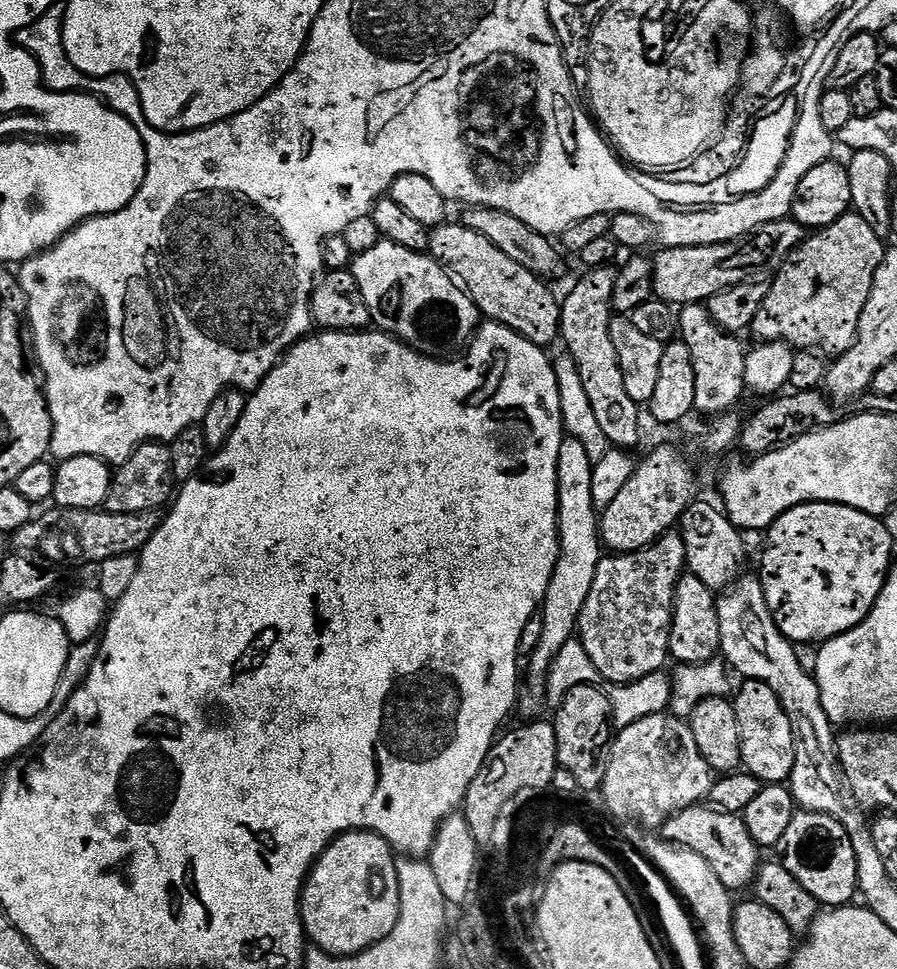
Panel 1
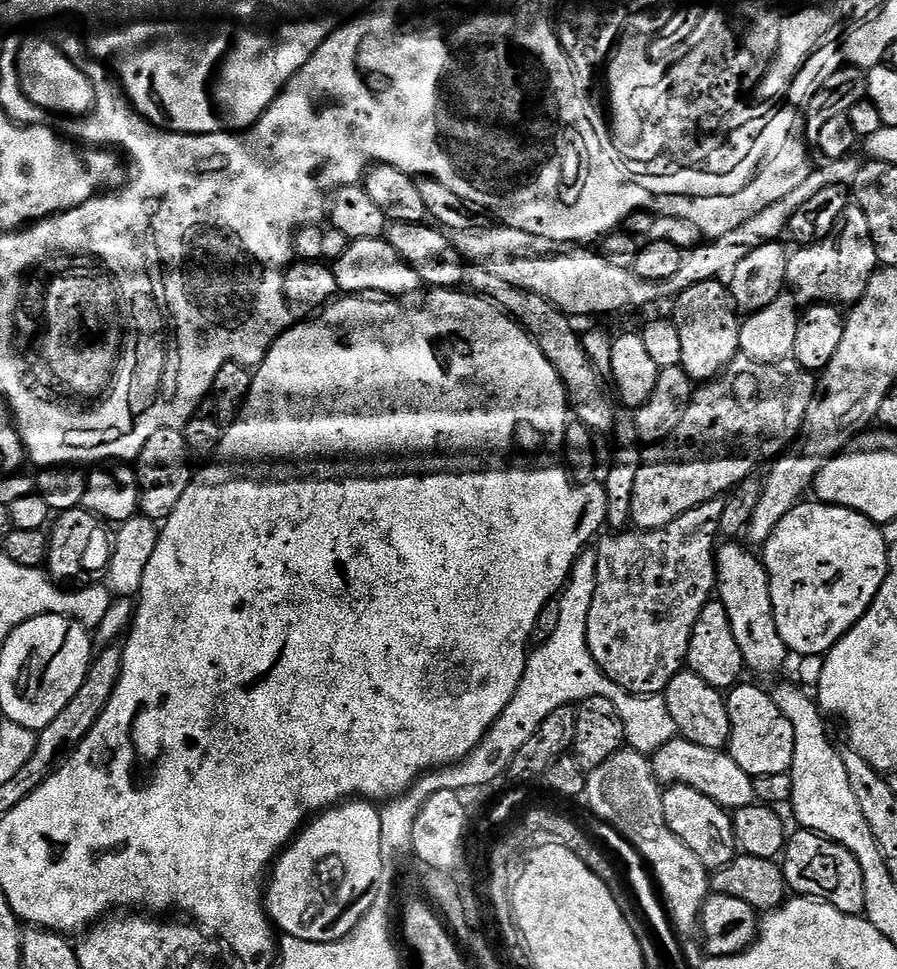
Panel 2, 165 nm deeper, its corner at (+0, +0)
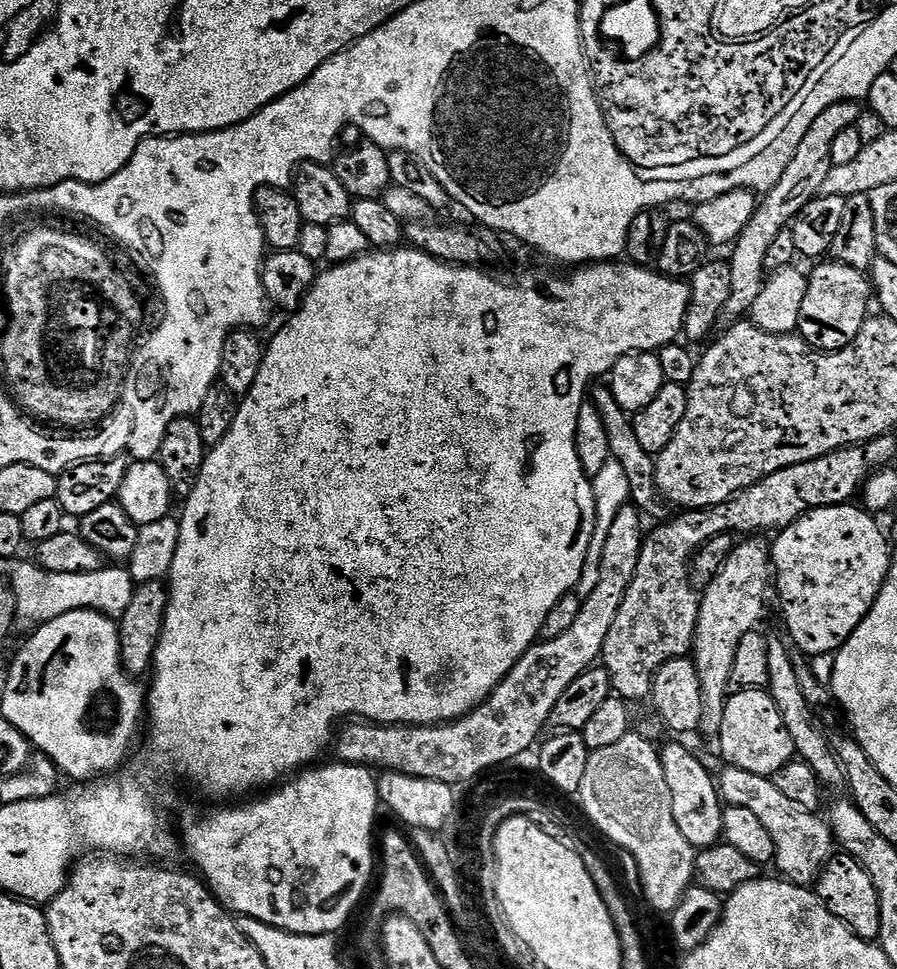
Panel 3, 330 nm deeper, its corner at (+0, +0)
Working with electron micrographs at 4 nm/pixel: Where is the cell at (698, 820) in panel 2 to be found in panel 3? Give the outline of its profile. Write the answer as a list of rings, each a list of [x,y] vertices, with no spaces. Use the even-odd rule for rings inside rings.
[[[668,744],[659,749],[662,774],[670,786],[670,802],[674,806],[674,822],[682,830],[682,838],[694,849],[709,848],[721,843],[724,834],[724,809],[718,780],[684,744]]]

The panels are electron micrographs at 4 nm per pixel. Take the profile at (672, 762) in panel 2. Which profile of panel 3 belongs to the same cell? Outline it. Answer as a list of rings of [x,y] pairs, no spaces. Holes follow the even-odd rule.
[[[731,766],[725,767],[723,770],[725,772],[719,773],[718,776],[718,787],[723,803],[728,806],[742,806],[746,810],[752,811],[762,822],[762,826],[766,826],[766,831],[770,833],[770,838],[774,838],[774,846],[776,847],[774,864],[775,867],[780,867],[779,875],[783,879],[791,880],[793,884],[801,886],[811,885],[825,864],[833,859],[834,837],[832,829],[817,813],[806,810],[803,806],[798,806],[798,802],[793,802],[791,798],[785,798],[769,777],[750,774],[750,770],[738,770]]]

